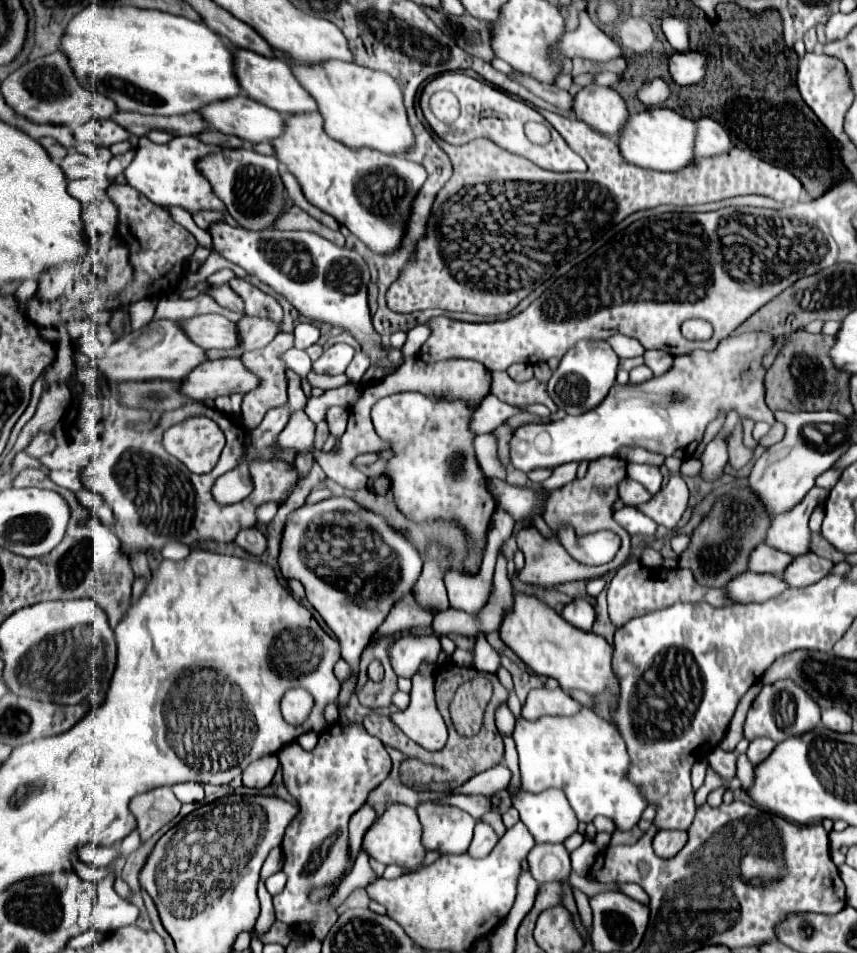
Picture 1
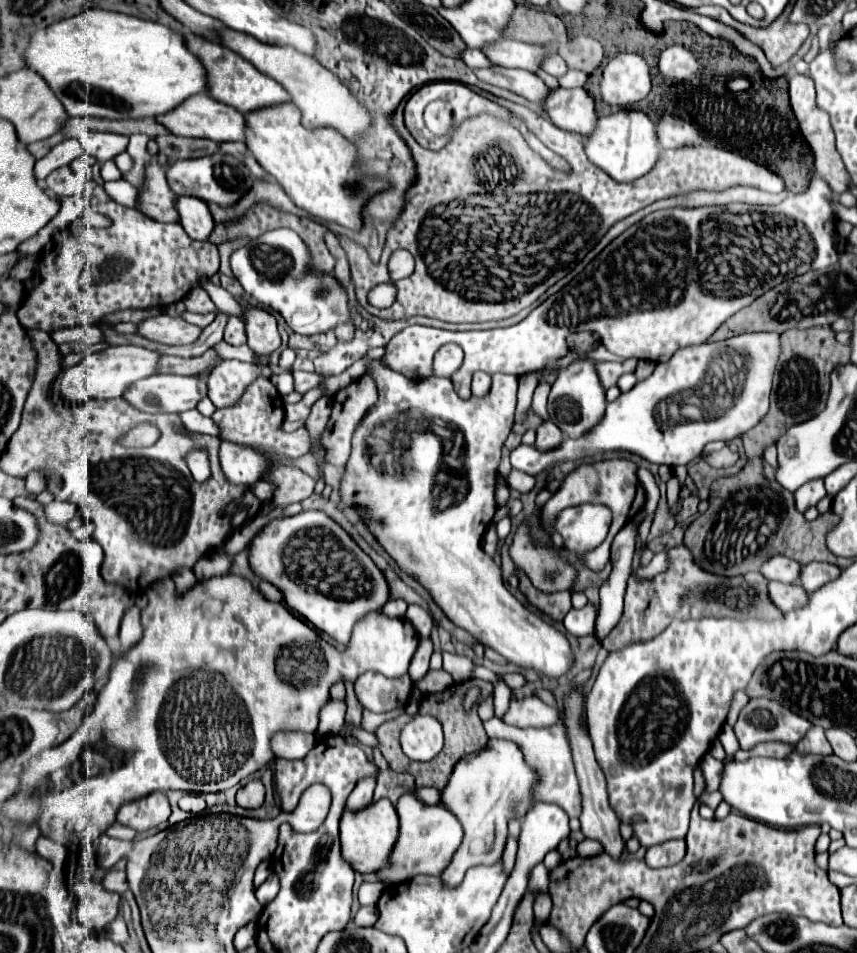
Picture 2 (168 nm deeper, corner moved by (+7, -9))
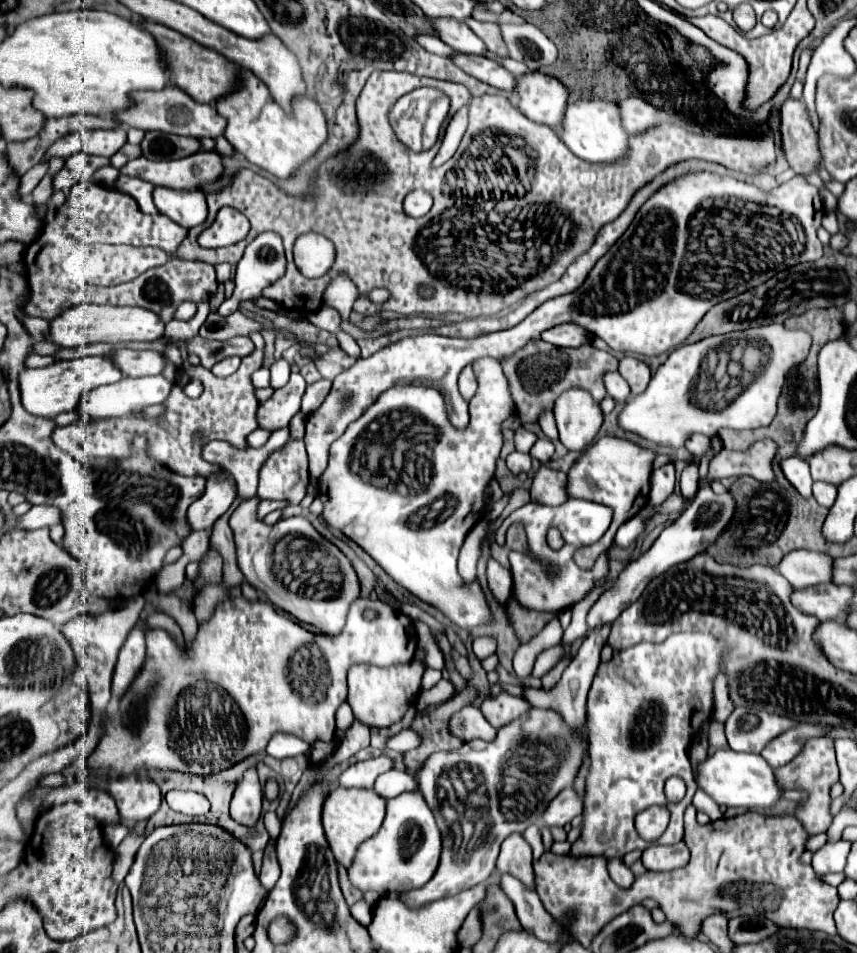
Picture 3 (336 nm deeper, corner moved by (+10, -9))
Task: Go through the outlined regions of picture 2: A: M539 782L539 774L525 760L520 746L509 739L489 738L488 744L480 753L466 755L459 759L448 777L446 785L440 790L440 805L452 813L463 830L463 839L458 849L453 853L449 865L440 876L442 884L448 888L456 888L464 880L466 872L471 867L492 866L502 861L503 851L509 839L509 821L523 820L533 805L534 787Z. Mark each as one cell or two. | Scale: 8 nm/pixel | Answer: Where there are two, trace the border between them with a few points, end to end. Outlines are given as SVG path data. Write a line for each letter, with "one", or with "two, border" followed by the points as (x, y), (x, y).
A: one

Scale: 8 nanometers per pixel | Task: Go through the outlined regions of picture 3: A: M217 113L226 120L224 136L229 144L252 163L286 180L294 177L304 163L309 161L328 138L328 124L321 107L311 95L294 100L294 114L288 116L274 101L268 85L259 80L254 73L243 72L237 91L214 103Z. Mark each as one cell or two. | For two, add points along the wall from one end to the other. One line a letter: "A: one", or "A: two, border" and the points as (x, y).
A: one

